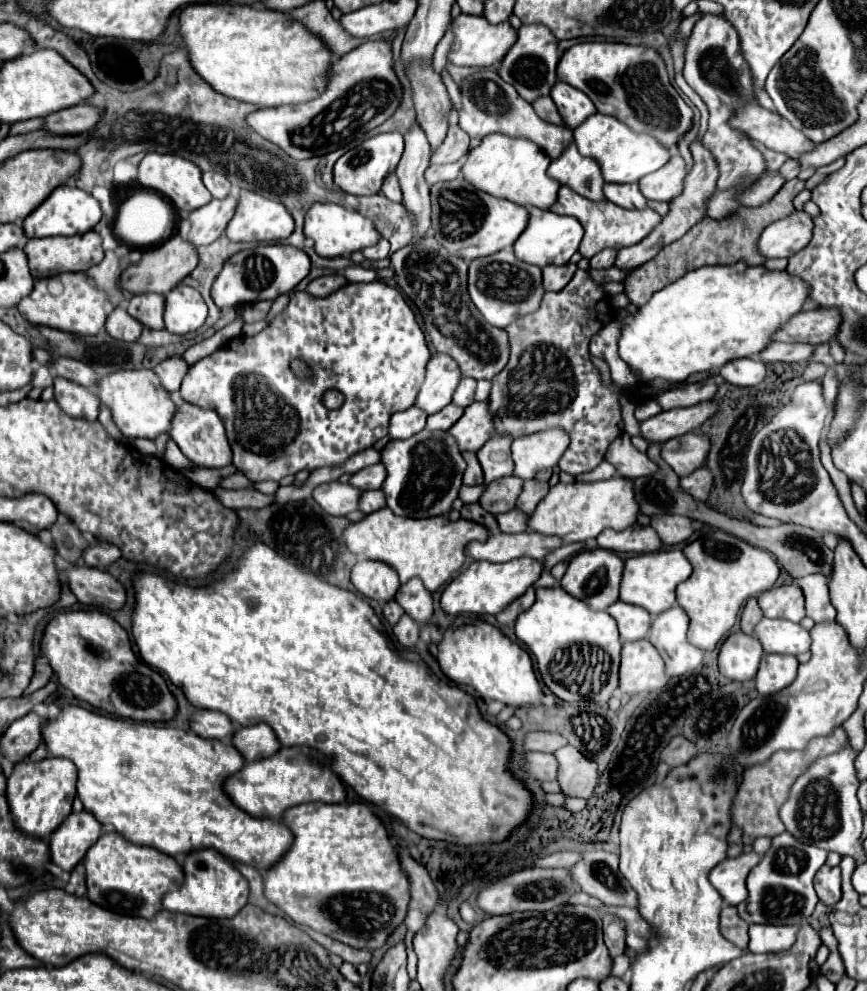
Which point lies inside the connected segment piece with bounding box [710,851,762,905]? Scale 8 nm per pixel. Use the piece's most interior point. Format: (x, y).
(729, 877)

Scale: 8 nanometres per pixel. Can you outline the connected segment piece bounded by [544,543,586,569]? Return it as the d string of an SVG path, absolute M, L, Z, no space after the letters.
M564 543L558 551L552 551L552 553L546 557L544 567L546 567L546 569L552 569L558 561L564 561L564 559L568 559L568 557L572 557L572 555L576 555L576 553L580 553L582 549L586 549L586 543Z

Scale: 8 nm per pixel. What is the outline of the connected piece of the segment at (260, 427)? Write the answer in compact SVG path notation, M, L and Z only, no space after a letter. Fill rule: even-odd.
M384 281L348 283L322 299L306 291L292 291L290 303L274 317L270 327L252 337L234 337L212 355L190 365L180 395L184 401L220 415L234 451L234 465L240 473L256 483L280 481L302 469L312 471L344 463L350 455L382 439L388 433L390 417L414 405L430 357L432 353L414 311L402 293ZM296 357L312 367L314 375L310 381L300 381L290 371L290 361ZM328 389L338 389L346 397L338 411L330 411L322 403L322 395Z

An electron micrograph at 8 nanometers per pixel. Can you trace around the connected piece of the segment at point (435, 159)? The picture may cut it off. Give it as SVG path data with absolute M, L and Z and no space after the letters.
M460 125L450 127L442 145L436 151L432 151L430 165L444 165L444 163L458 161L462 155L466 155L468 143L470 143L470 137L460 129Z

